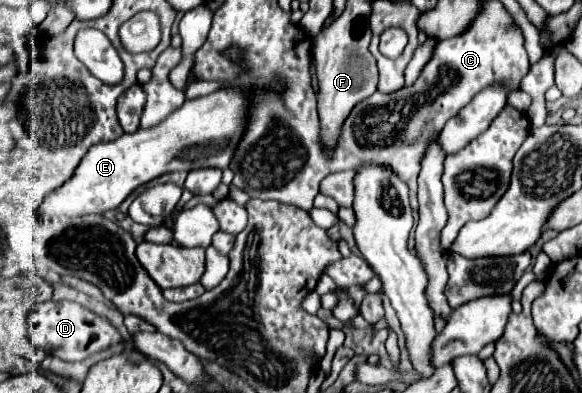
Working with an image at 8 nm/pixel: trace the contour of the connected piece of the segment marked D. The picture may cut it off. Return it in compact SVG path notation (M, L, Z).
M48 300L48 302L34 304L28 314L28 332L34 346L62 360L84 360L90 354L96 354L116 342L122 342L120 332L112 324L108 324L102 316L70 300L62 300L62 302Z

